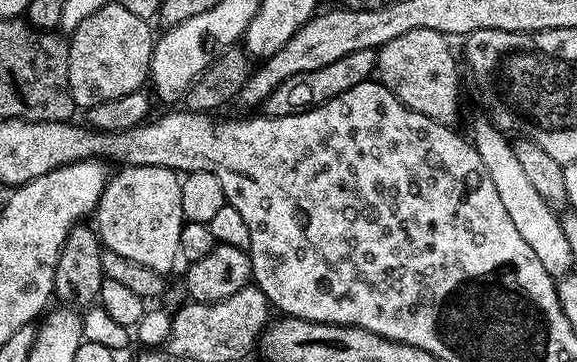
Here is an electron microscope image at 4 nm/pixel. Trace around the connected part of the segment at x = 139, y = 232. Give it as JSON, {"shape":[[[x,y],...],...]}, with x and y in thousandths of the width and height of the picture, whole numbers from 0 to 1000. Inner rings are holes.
{"shape":[[[217,456],[210,472],[194,486],[182,508],[175,552],[168,558],[165,586],[165,635],[175,652],[184,685],[213,710],[227,710],[227,721],[241,721],[241,732],[255,732],[281,754],[293,754],[310,727],[314,680],[310,655],[324,613],[317,588],[317,533],[314,530],[315,486],[293,461],[232,461]]]}

